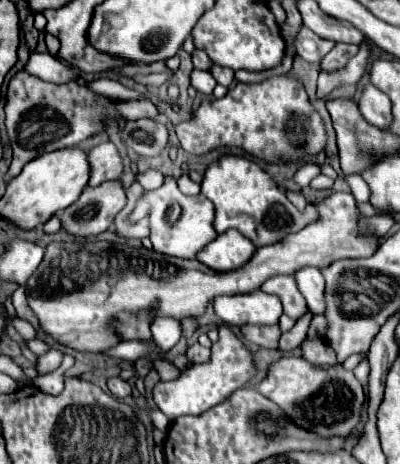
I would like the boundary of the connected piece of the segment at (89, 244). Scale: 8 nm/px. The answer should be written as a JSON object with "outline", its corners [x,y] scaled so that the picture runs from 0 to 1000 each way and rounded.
{"outline":[[[843,414],[843,418],[828,418],[818,431],[808,431],[808,435],[788,435],[788,444],[793,444],[798,470],[793,470],[793,474],[783,474],[783,483],[768,483],[768,487],[763,487],[763,496],[753,496],[753,500],[738,500],[738,504],[713,509],[713,517],[698,517],[693,526],[643,534],[643,539],[638,539],[638,547],[633,547],[633,556],[628,556],[618,569],[608,569],[603,578],[588,578],[583,586],[543,586],[543,582],[533,582],[533,578],[523,578],[523,573],[503,569],[498,560],[423,556],[423,552],[403,552],[403,547],[398,547],[398,543],[388,543],[388,539],[368,539],[368,534],[328,534],[328,530],[293,530],[293,526],[283,526],[283,522],[248,522],[248,517],[233,517],[233,513],[193,513],[193,522],[183,522],[183,517],[163,517],[163,522],[128,522],[128,526],[113,534],[113,556],[108,556],[108,565],[98,569],[98,595],[88,591],[88,595],[83,595],[83,608],[73,608],[73,616],[68,616],[68,659],[73,659],[73,664],[83,668],[83,677],[93,681],[98,711],[103,711],[113,724],[128,724],[128,728],[133,728],[133,733],[143,733],[148,741],[158,741],[158,746],[168,746],[168,750],[178,750],[178,754],[193,754],[193,759],[258,759],[258,754],[268,754],[268,750],[278,750],[278,746],[288,746],[288,741],[298,737],[298,733],[293,733],[293,724],[288,724],[288,716],[268,707],[268,694],[288,690],[293,672],[303,672],[303,668],[318,668],[318,672],[343,672],[343,668],[353,668],[353,664],[373,659],[378,651],[403,647],[403,659],[398,659],[398,668],[393,668],[393,681],[403,681],[403,677],[408,677],[408,681],[433,681],[433,685],[498,681],[498,677],[513,668],[513,659],[518,659],[533,642],[543,642],[543,638],[553,638],[553,634],[573,634],[573,638],[578,638],[578,634],[603,634],[603,629],[648,625],[648,616],[653,616],[653,612],[658,612],[673,595],[688,595],[688,591],[733,591],[733,586],[743,586],[743,582],[748,582],[748,578],[758,578],[758,573],[808,578],[808,573],[818,573],[818,569],[828,569],[828,565],[838,565],[838,560],[853,560],[853,556],[903,556],[903,552],[928,552],[928,547],[943,539],[948,509],[943,509],[943,504],[933,504],[933,500],[913,500],[913,496],[903,491],[903,457],[898,457],[893,431],[888,431],[888,422],[883,422],[878,414]]]}

